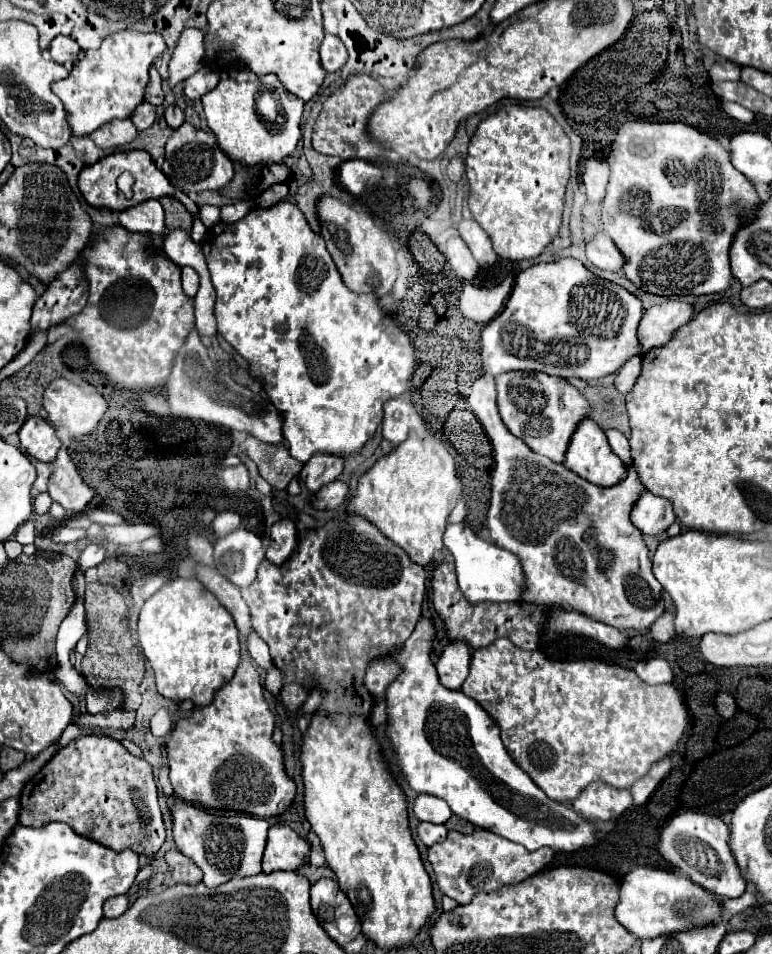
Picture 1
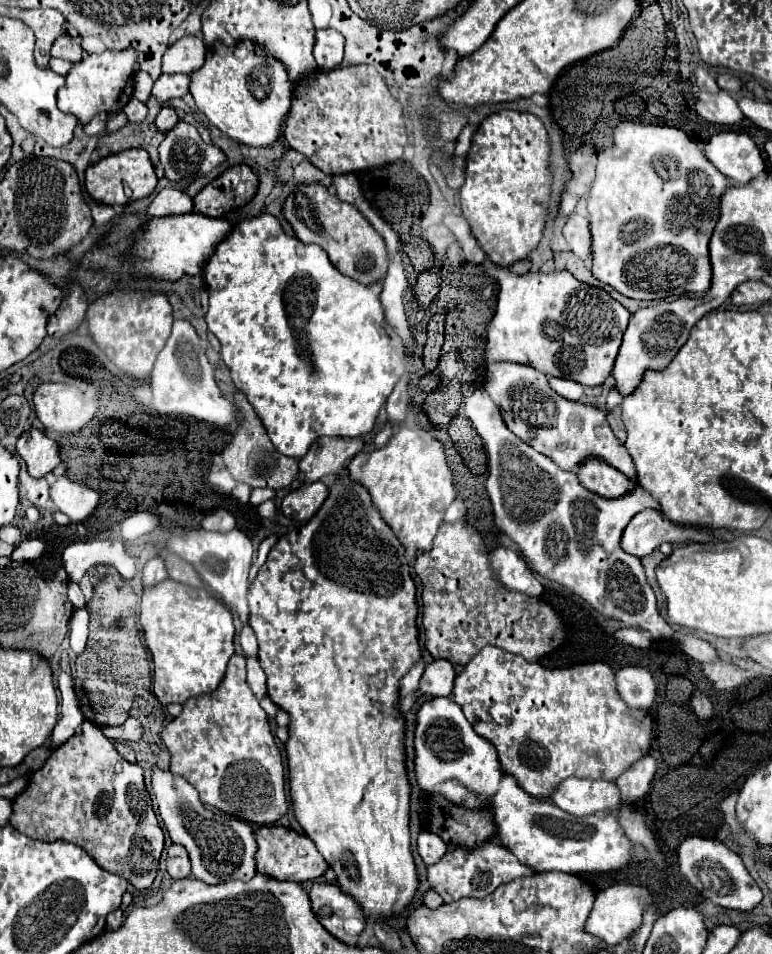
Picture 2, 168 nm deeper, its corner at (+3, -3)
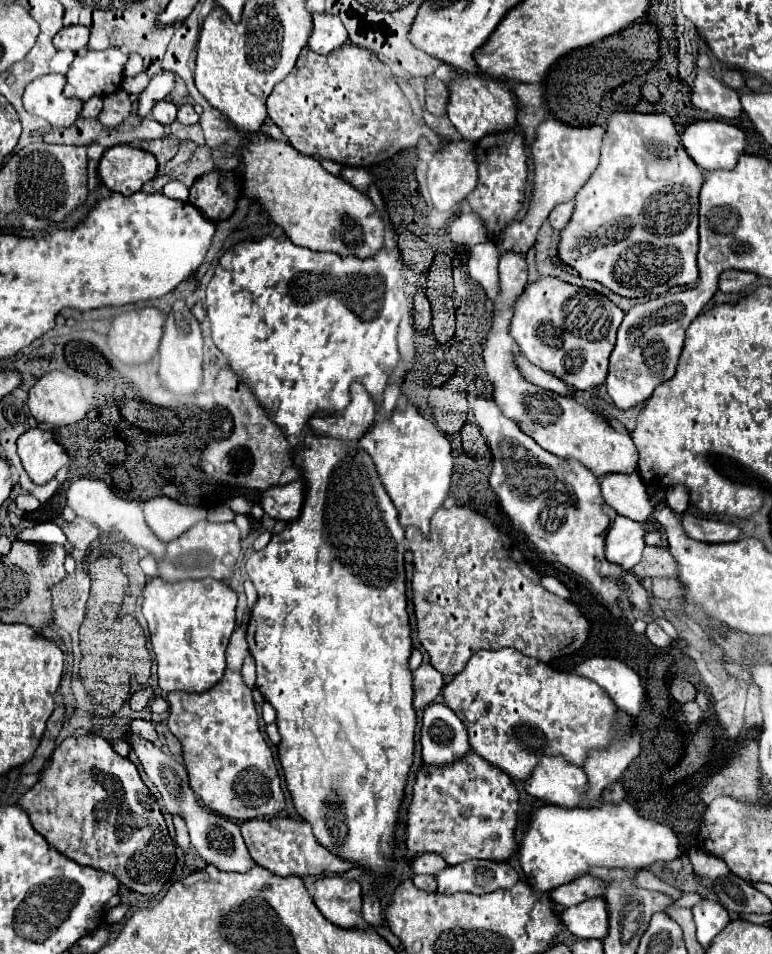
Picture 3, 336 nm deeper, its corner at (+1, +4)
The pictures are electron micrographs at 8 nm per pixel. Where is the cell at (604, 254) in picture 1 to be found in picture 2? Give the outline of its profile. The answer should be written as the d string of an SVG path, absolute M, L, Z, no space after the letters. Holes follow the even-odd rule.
M572 213L566 223L564 223L564 239L568 241L572 253L580 257L582 261L588 261L588 251L590 251L590 235L588 235L588 219Z

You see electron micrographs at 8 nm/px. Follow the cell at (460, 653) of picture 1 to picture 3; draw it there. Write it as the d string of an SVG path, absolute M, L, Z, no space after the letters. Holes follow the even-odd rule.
M422 664L412 674L414 674L414 708L422 710L438 698L444 686L444 676L432 664Z

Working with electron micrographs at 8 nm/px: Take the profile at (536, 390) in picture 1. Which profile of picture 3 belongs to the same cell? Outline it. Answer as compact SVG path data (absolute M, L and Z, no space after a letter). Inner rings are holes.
M506 250L499 261L500 292L496 300L494 326L484 344L484 364L486 374L494 386L492 398L506 418L514 420L524 434L534 438L544 450L560 456L564 460L578 460L584 464L594 476L604 476L610 472L636 472L638 470L638 450L628 434L616 432L602 416L576 402L574 398L558 396L546 390L540 390L536 384L528 382L520 370L516 368L516 352L514 340L508 334L510 324L510 304L516 296L522 294L528 278L526 254Z

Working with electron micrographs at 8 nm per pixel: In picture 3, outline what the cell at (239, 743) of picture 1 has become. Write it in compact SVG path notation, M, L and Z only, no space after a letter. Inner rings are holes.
M236 628L226 650L228 666L224 678L214 688L202 694L168 694L168 728L182 744L182 760L188 770L192 790L210 810L238 822L274 818L286 806L274 754L258 726L260 716L252 690L244 684L240 674L246 654L246 632Z

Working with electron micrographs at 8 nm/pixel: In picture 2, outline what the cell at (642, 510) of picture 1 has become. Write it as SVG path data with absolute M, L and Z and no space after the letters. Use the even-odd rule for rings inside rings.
M644 509L636 513L634 519L626 525L620 539L620 547L622 551L642 559L650 555L656 547L660 547L664 541L678 545L678 543L686 543L688 537L690 541L696 541L696 543L708 543L716 539L710 531L704 531L698 527L690 527L688 531L686 527L674 525L672 521L664 519L660 513Z

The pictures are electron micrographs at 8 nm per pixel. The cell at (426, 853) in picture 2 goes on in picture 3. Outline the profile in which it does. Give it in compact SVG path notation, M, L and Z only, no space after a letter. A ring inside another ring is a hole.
M426 852L412 858L412 868L416 874L436 874L438 870L446 868L446 862L436 852Z

